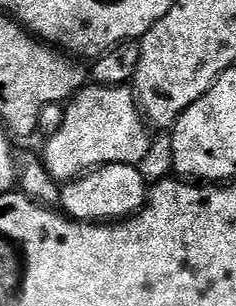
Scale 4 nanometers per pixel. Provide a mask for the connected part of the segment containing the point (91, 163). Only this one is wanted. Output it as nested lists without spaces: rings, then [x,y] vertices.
[[[91,83],[81,88],[74,99],[65,105],[66,113],[62,116],[62,125],[54,132],[54,137],[46,144],[44,163],[52,180],[69,182],[77,180],[95,168],[102,168],[105,164],[133,164],[141,165],[141,160],[150,152],[150,136],[147,121],[144,119],[135,96],[129,87],[103,88],[102,85]]]

